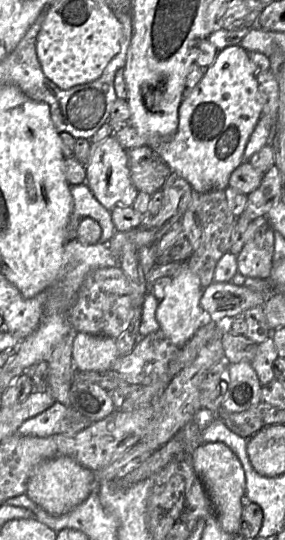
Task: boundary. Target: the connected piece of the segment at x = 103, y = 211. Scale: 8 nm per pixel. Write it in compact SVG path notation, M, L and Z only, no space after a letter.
M86 182L71 185L70 191L73 198L73 209L67 225L67 241L76 240L79 224L84 218L90 217L101 226L102 236L99 243L107 244L117 232L110 211L97 200Z

